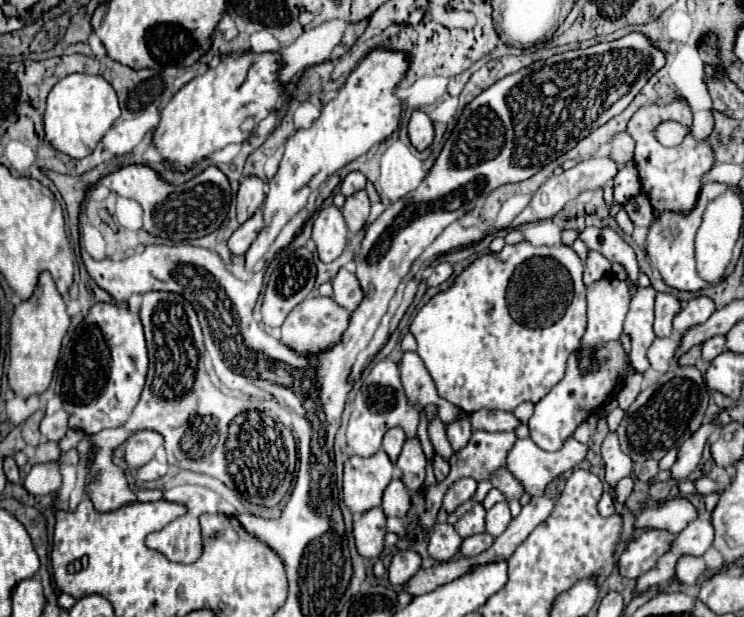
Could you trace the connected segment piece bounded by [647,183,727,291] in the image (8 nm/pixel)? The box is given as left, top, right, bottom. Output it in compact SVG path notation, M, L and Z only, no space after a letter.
M705 183L703 191L699 195L699 203L695 205L695 211L691 211L691 215L675 215L671 211L663 213L661 217L657 217L651 227L649 227L649 243L647 243L647 259L649 265L653 269L657 269L663 277L663 281L679 291L701 291L705 289L709 283L705 283L697 271L695 271L695 255L693 255L693 241L695 241L695 233L701 225L703 219L703 211L707 207L707 203L711 199L715 199L715 195L721 195L723 191L727 191L725 183Z

